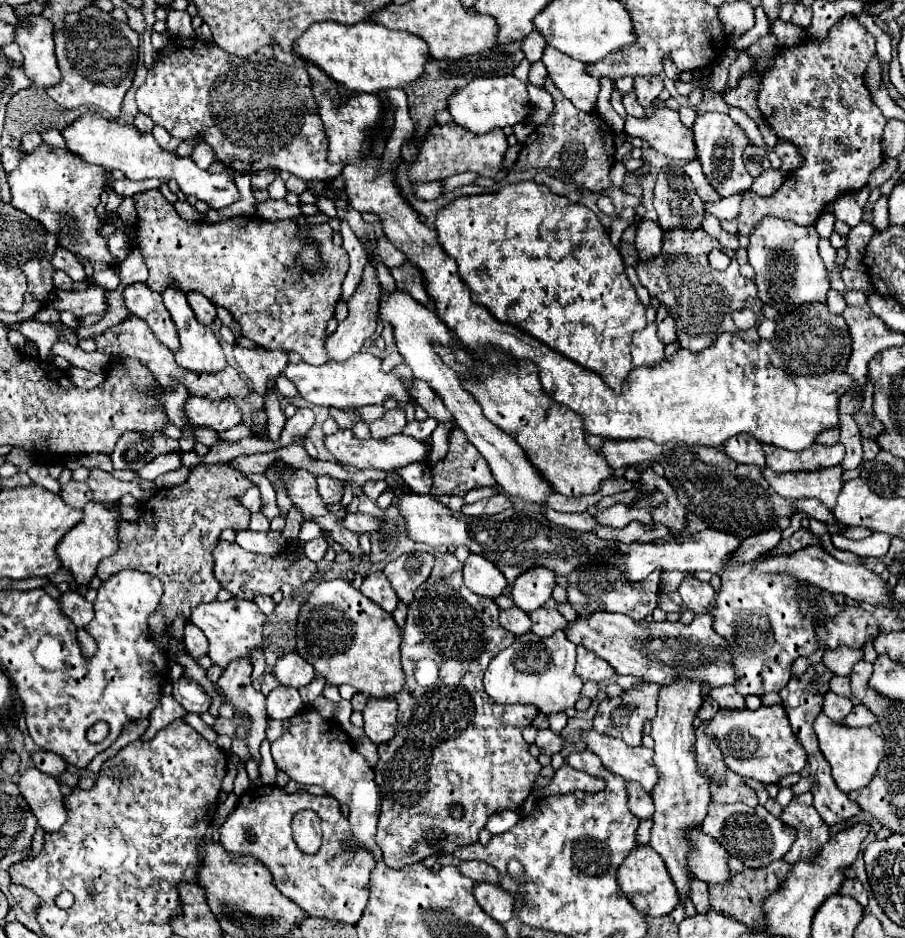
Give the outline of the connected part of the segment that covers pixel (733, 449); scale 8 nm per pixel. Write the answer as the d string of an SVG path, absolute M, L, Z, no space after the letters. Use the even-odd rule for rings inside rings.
M748 433L736 435L736 437L728 439L728 443L722 445L722 451L730 459L734 459L736 463L764 467L764 451L762 451L762 445L756 439L752 439Z

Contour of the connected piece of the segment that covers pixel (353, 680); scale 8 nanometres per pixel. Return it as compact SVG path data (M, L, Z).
M334 579L324 581L316 589L312 589L310 597L300 609L298 625L296 625L296 647L298 653L314 667L318 677L324 677L330 685L352 685L358 693L364 693L368 697L394 697L398 691L402 691L406 679L402 671L400 661L400 643L402 643L402 631L392 619L390 613L386 613L382 607L376 607L368 597L364 597L352 583Z

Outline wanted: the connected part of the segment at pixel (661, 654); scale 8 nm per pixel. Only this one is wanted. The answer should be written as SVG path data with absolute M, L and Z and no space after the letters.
M596 611L590 619L576 619L570 623L566 635L572 643L584 645L606 659L618 675L636 675L658 685L668 685L678 677L688 677L698 679L712 691L722 685L736 685L734 665L730 663L732 651L726 649L726 639L712 629L712 621L714 617L710 613L694 615L694 621L684 625L682 621L646 623L618 613Z

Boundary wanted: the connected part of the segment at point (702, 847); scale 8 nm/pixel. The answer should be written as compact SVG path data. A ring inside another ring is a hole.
M694 829L690 833L694 841L694 851L690 853L690 869L696 875L696 879L704 881L706 885L712 883L728 883L732 877L732 871L728 867L728 853L726 849L716 843L712 837L704 835L700 829Z

